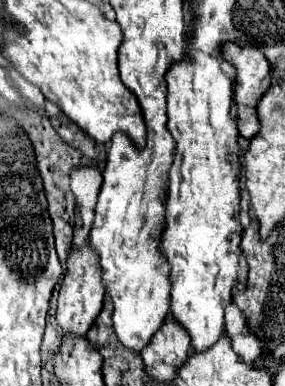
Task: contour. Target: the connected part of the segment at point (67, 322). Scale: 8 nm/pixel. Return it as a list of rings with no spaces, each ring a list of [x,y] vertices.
[[[86,245],[82,247],[70,247],[68,251],[68,261],[66,261],[66,275],[60,283],[58,291],[58,323],[66,333],[74,335],[86,335],[94,319],[98,317],[102,309],[102,299],[104,299],[104,285],[100,283],[100,263],[96,263],[96,255],[92,255],[92,249]]]

